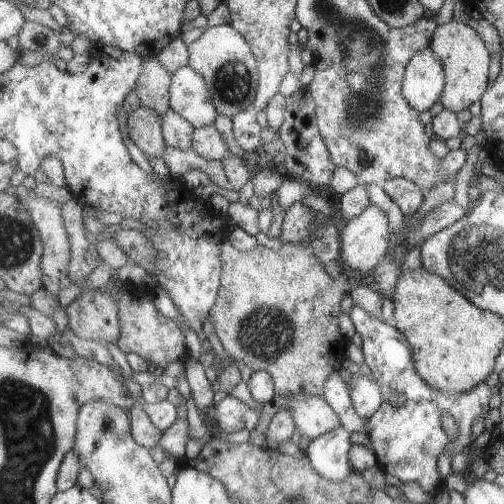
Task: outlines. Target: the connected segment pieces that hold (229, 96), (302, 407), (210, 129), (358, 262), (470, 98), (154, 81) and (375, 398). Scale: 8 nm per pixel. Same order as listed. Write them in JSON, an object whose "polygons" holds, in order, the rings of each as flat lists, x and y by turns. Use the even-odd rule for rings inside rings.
{"polygons":[[[232,24,207,26,203,34,191,44,186,44,189,54,188,67,205,78,211,99,222,115,233,118,248,110,258,94,260,71,251,46]],[[276,395,271,402,265,404,267,413,281,407,289,407,294,412,298,432,311,439,317,439,342,425,337,414,326,404,323,397,287,399]],[[206,125,205,127,196,128,194,131,194,142,191,150,207,161,217,160,222,162,230,154,229,146,227,146,229,142,215,126]],[[370,205,365,212,347,222,340,236,342,237,341,260,346,265,347,272,352,279,358,280,362,276,371,275,388,254,391,240,390,219,388,215,376,205]],[[457,20,438,26,430,48,441,56,446,69,446,88,440,100,444,109,458,113,468,109,471,104,481,101,490,88,491,54,487,50,487,44,475,32,475,28,463,22,457,22]],[[153,62,138,81,136,93,143,106,155,110,163,117,171,108,171,84,172,75,161,64]],[[359,374,353,376,349,386,357,413,367,420,371,419,384,402,380,384,375,378,369,380,367,376]]]}

